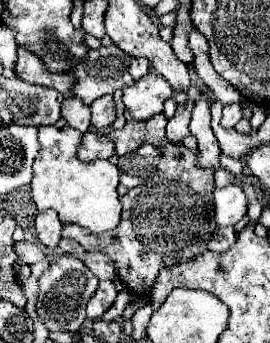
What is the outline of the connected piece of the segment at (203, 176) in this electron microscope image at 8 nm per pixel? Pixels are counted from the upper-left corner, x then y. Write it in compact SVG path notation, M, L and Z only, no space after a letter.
M128 112L126 126L122 130L112 130L110 138L118 154L132 152L144 142L154 144L162 150L158 164L158 174L142 184L140 188L128 190L122 202L120 226L104 234L80 232L80 226L66 224L62 228L64 238L74 238L82 244L86 252L102 252L116 264L120 280L128 286L132 294L146 296L150 286L158 278L158 270L186 262L192 256L206 252L206 244L212 238L216 222L212 220L212 192L214 192L214 172L196 168L196 152L184 148L182 144L172 144L164 136L166 116L156 114L146 122L134 120Z

